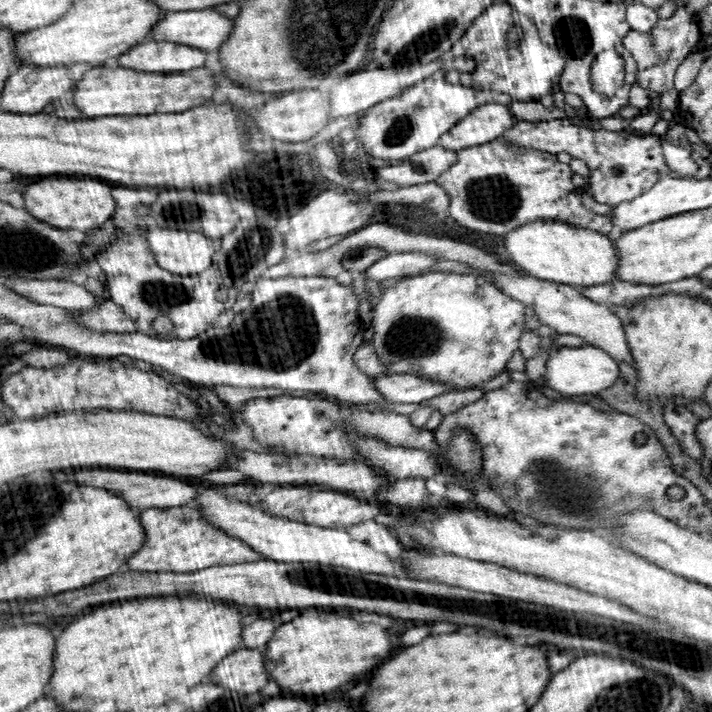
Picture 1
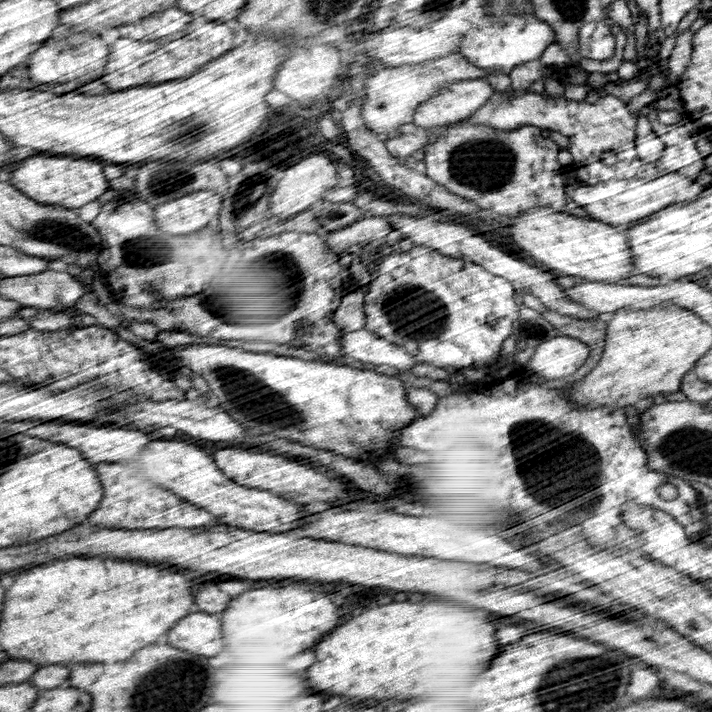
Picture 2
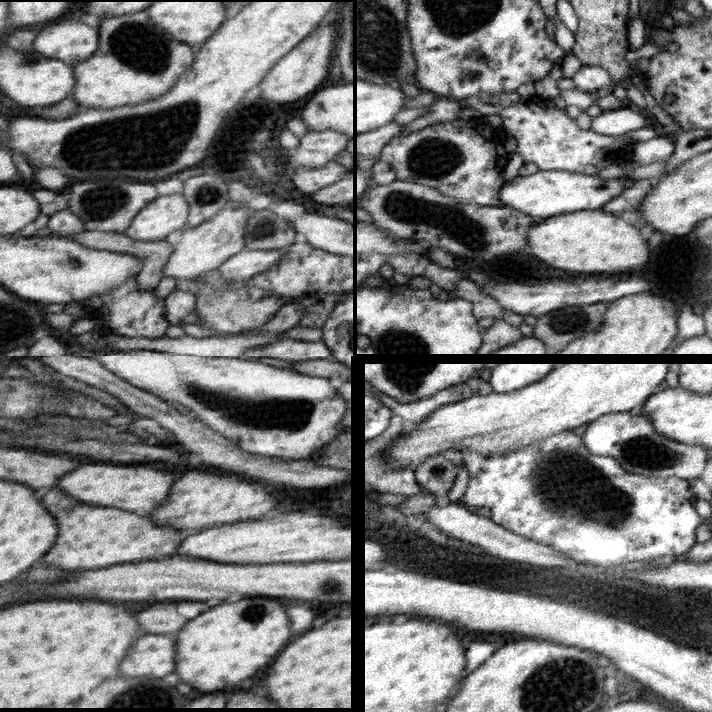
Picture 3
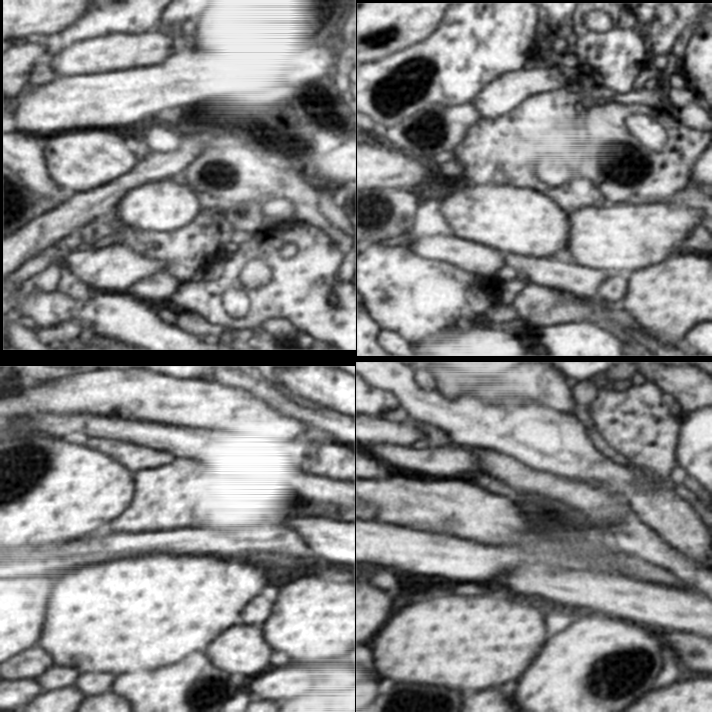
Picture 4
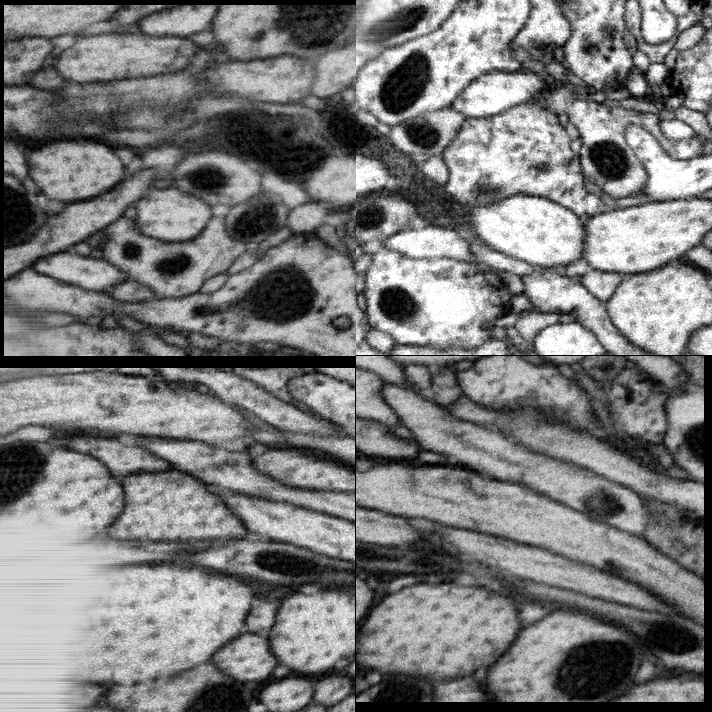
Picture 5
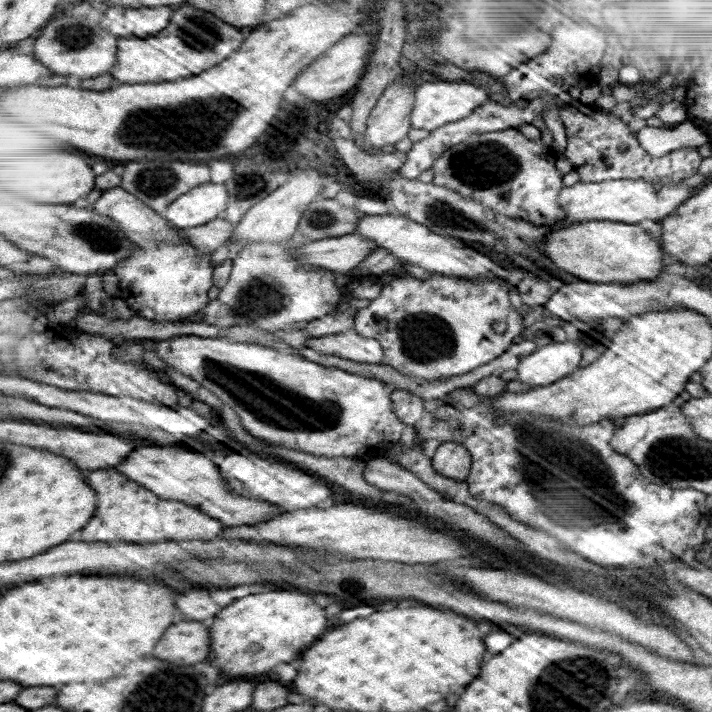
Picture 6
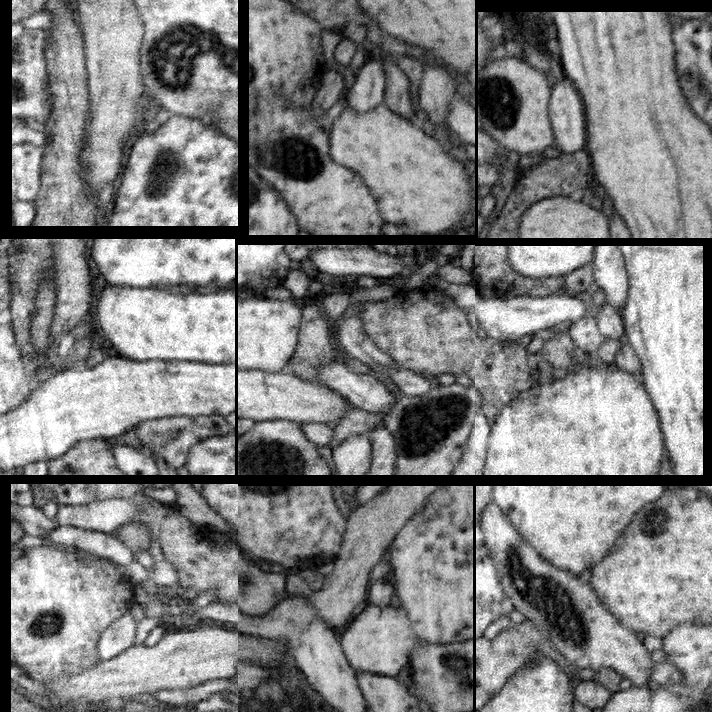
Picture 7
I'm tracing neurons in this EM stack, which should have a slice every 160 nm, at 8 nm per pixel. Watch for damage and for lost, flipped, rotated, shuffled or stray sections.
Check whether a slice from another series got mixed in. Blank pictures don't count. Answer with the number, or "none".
7

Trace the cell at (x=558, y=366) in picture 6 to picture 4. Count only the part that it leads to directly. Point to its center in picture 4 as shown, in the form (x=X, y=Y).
(x=580, y=349)

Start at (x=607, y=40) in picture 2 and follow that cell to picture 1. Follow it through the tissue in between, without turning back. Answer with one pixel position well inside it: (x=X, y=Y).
(x=607, y=74)

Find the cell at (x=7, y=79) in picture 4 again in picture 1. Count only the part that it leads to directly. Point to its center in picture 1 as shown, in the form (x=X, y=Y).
(x=30, y=89)

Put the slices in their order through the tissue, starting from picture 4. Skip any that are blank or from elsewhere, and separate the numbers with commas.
4, 5, 1, 2, 6, 3

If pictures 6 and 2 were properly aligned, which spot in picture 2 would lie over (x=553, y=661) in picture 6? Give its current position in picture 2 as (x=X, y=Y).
(x=551, y=661)

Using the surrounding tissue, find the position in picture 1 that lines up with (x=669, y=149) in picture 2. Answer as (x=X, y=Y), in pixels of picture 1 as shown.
(x=674, y=170)

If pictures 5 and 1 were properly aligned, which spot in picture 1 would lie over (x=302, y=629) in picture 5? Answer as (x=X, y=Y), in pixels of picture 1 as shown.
(x=316, y=642)

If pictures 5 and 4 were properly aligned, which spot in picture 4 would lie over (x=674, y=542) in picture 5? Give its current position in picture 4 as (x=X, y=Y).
(x=683, y=555)

